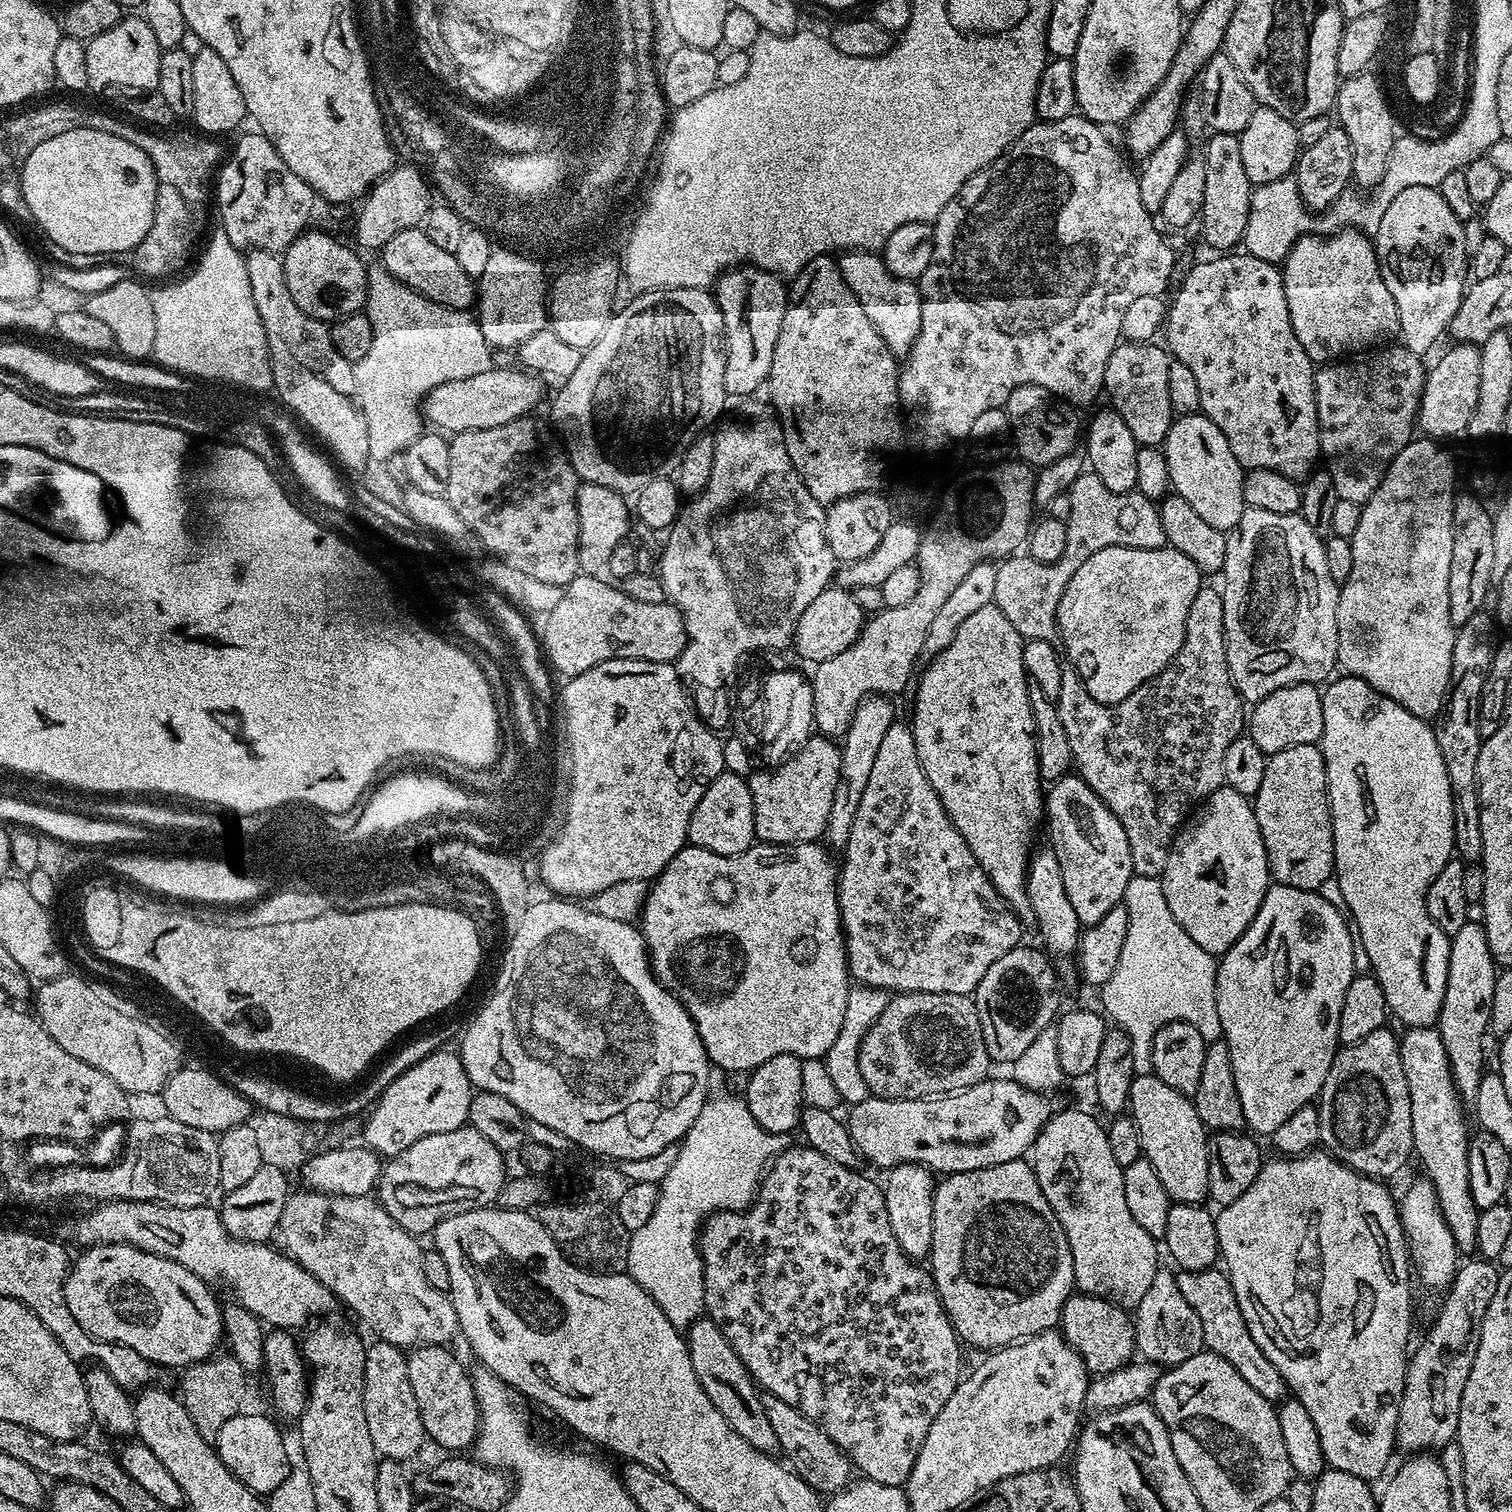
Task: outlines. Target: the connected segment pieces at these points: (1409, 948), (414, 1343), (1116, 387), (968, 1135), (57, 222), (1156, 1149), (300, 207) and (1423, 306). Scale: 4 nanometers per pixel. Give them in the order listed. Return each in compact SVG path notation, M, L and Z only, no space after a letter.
M1338 676L1322 692L1319 742L1324 751L1328 805L1332 811L1334 875L1342 888L1355 935L1370 958L1371 975L1382 986L1382 994L1386 994L1389 1013L1408 1028L1431 1028L1440 1019L1450 962L1449 933L1442 931L1426 910L1426 890L1438 878L1438 870L1453 859L1456 847L1446 762L1442 762L1442 750L1438 750L1429 721L1410 714L1410 710L1374 690L1362 678Z
M303 1190L304 1192L293 1191L289 1195L286 1206L282 1206L282 1218L278 1229L279 1239L284 1239L282 1248L287 1255L293 1260L297 1260L302 1267L310 1274L314 1274L322 1282L322 1286L329 1288L341 1305L345 1304L370 1331L373 1332L377 1341L392 1343L394 1347L403 1350L411 1350L419 1348L421 1344L442 1344L447 1345L448 1339L458 1332L456 1323L456 1315L454 1314L454 1306L452 1305L452 1297L442 1290L434 1290L434 1286L430 1286L430 1282L426 1282L426 1273L422 1270L422 1258L425 1249L420 1248L420 1244L413 1233L406 1231L402 1226L398 1226L398 1222L394 1222L394 1218L390 1218L390 1214L386 1214L386 1210L380 1205L379 1199L367 1196L335 1196L329 1192L314 1192L311 1190Z
M1121 342L1116 345L1114 354L1110 354L1110 362L1106 362L1104 388L1112 395L1111 407L1122 418L1122 422L1130 426L1130 434L1134 434L1140 446L1163 445L1174 419L1170 394L1166 391L1166 370L1170 356L1158 345L1156 342Z
M989 1078L980 1084L963 1088L960 1092L933 1096L926 1100L887 1100L881 1096L869 1095L866 1100L847 1109L846 1123L852 1147L863 1159L865 1156L881 1170L899 1164L922 1164L936 1174L969 1172L1021 1159L1036 1143L1038 1134L1054 1115L1054 1107L1048 1099L1043 1092L1023 1088L1017 1080Z
M75 128L66 130L66 134L54 134L54 138L46 138L46 142L38 142L38 146L31 151L30 156L26 158L25 164L20 172L21 194L26 200L26 206L29 208L31 219L37 226L49 236L51 243L62 250L74 251L75 254L98 254L129 251L138 242L146 238L150 226L154 222L154 206L156 205L156 186L158 183L158 170L152 165L152 159L147 156L134 142L126 142L118 134L105 134L103 130L90 130L89 128Z
M1137 1076L1132 1080L1128 1095L1130 1119L1136 1123L1143 1159L1154 1166L1166 1194L1177 1204L1203 1205L1209 1199L1210 1158L1209 1129L1198 1118L1195 1103L1166 1086L1157 1076Z
M251 131L237 142L232 153L227 153L214 180L214 200L216 196L216 204L220 207L220 224L224 227L221 228L222 235L230 238L230 242L241 250L256 249L280 254L309 227L308 219L318 205L318 197L311 186L302 182L302 178L298 178L298 174L294 174L294 170L282 162L278 150L274 150L263 132Z
M1411 188L1402 190L1390 206L1386 206L1386 214L1382 214L1382 222L1378 222L1378 230L1374 233L1376 257L1380 263L1380 273L1394 297L1394 306L1398 306L1398 333L1403 347L1414 355L1424 358L1436 344L1440 335L1448 332L1454 314L1458 314L1458 306L1462 306L1462 298L1466 291L1466 281L1470 276L1470 255L1466 250L1465 221L1459 220L1446 206L1446 198L1434 188Z

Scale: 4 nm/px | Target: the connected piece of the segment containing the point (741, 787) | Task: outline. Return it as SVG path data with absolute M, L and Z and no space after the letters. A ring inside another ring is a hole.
M723 771L698 798L694 814L690 814L688 844L694 848L710 850L723 856L737 856L752 847L756 840L754 830L754 802L748 789L748 781L733 772Z

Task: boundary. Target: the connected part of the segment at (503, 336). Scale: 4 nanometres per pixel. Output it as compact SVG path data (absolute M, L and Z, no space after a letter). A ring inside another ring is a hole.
M497 247L486 262L486 270L478 278L478 319L488 347L493 350L510 348L516 350L532 334L538 333L549 323L549 281L544 281L544 268L532 254L511 252Z

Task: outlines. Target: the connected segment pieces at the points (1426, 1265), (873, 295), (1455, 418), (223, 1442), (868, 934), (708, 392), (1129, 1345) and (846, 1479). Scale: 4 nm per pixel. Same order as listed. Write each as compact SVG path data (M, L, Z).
M1419 1178L1401 1195L1398 1200L1400 1221L1404 1227L1404 1239L1408 1242L1410 1264L1414 1276L1428 1288L1447 1289L1456 1276L1458 1267L1458 1249L1454 1242L1454 1234L1450 1234L1450 1226L1446 1226L1446 1218L1440 1209L1436 1191L1431 1181Z
M845 252L839 257L838 263L846 286L850 286L862 310L866 310L866 318L874 322L874 330L878 330L882 342L886 342L886 346L898 358L907 357L922 326L922 298L919 287L911 280L892 276L884 265L883 255L876 252Z
M1475 344L1451 345L1440 356L1436 365L1427 369L1424 389L1416 415L1416 427L1425 437L1437 442L1447 441L1447 436L1467 433L1470 414L1478 406L1478 382L1481 381L1482 354Z
M241 1414L230 1418L230 1422L226 1422L226 1426L222 1426L222 1430L216 1435L214 1447L220 1461L223 1462L251 1492L269 1494L288 1476L288 1462L286 1460L285 1447L283 1446L283 1436L284 1432L281 1431L281 1429L276 1429L276 1424L270 1417Z
M894 722L882 737L878 754L874 758L874 766L870 769L870 778L866 782L866 791L862 794L862 802L858 802L858 814L854 814L854 826L850 826L850 838L842 849L842 855L844 855L844 864L842 860L838 868L836 897L840 907L840 921L844 927L844 953L848 959L848 974L857 985L887 989L892 994L933 992L972 996L978 982L982 982L986 970L990 970L990 966L998 962L1002 954L1006 954L1021 943L1020 917L1008 907L1007 902L998 894L998 890L994 890L994 886L988 881L988 875L984 873L982 866L978 866L978 858L970 854L970 846L966 846L966 838L962 838L954 822L950 822L934 786L930 786L918 762L916 743L912 740L912 729L907 723Z
M661 288L655 292L645 292L635 297L624 309L617 311L606 322L606 330L602 330L598 342L583 349L583 356L574 374L562 380L561 388L557 390L552 400L552 420L558 431L564 435L562 441L568 460L574 466L576 475L586 484L606 486L621 494L635 494L642 486L655 480L671 477L676 467L682 462L682 454L712 423L715 425L721 419L720 411L724 408L726 393L724 379L726 378L726 354L724 353L724 319L720 307L716 304L715 295L702 288Z
M1069 1296L1062 1313L1062 1335L1084 1359L1089 1373L1097 1376L1118 1370L1129 1363L1136 1352L1136 1325L1133 1317L1119 1304L1098 1296Z
M761 1391L760 1401L762 1410L766 1410L770 1427L780 1443L779 1451L784 1452L783 1459L790 1465L791 1471L802 1477L815 1492L835 1494L844 1491L854 1476L852 1462L848 1459L848 1455L824 1433L819 1423L806 1418L794 1406L782 1402L782 1398L769 1392Z

